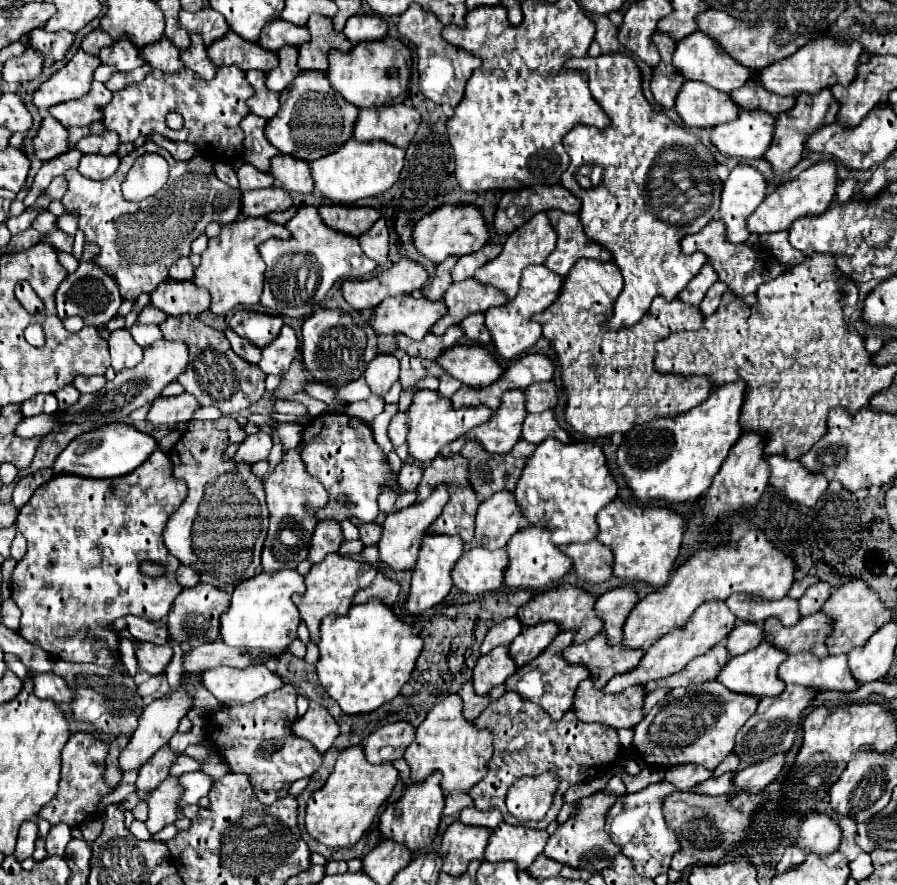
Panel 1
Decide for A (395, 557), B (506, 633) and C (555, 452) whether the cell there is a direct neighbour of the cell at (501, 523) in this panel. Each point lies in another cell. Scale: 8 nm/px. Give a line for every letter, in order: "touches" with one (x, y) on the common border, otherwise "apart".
A: apart
B: apart
C: touches (519, 508)

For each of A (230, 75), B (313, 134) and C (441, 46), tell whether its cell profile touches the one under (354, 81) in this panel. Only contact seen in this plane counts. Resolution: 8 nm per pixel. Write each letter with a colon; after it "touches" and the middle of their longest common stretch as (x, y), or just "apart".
A: apart
B: touches (339, 94)
C: touches (403, 40)

